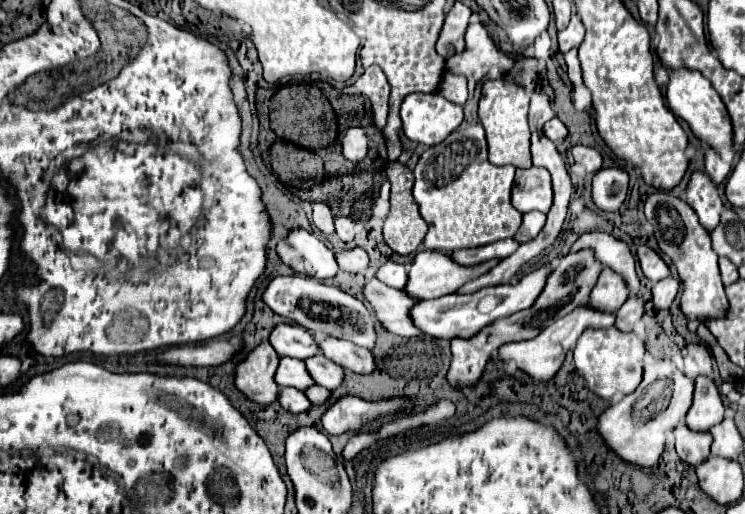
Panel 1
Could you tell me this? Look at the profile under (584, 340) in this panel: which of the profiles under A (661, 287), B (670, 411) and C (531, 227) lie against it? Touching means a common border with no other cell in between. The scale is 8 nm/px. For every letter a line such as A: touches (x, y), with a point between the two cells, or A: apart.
A: apart
B: touches (629, 393)
C: apart

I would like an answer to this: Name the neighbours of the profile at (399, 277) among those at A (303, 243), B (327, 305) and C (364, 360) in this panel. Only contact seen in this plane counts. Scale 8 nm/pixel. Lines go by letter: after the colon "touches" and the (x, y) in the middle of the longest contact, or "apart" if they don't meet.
A: apart
B: apart
C: apart

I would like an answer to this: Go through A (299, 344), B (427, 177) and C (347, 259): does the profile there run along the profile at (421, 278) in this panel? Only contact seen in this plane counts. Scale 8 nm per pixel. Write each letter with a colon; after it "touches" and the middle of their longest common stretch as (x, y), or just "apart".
A: apart
B: touches (436, 250)
C: apart

